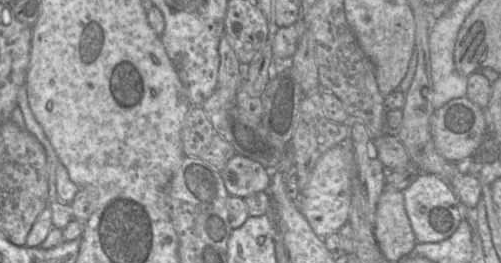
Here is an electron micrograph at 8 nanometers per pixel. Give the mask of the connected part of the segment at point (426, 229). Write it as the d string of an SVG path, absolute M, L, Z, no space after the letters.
M422 173L402 192L405 210L418 243L441 242L449 238L463 220L461 202L449 183L436 175Z

